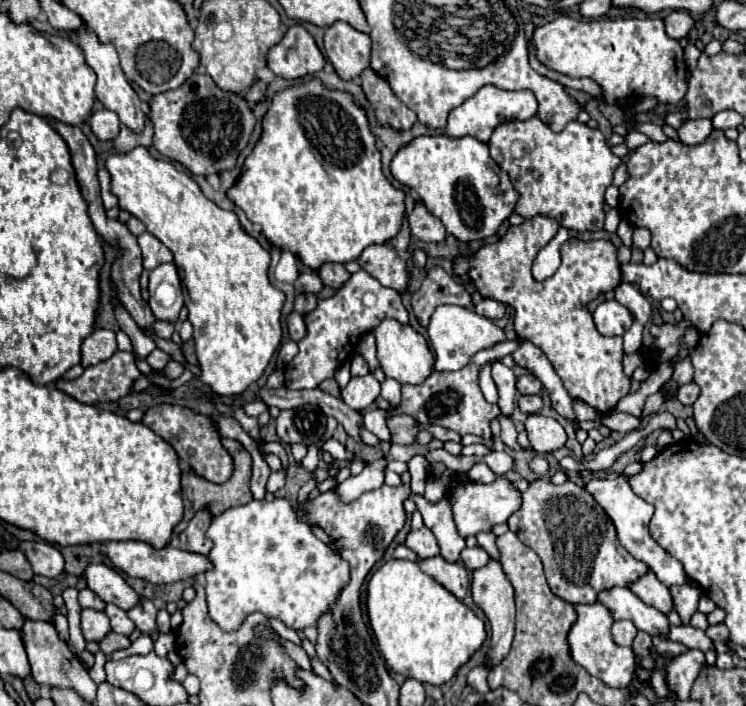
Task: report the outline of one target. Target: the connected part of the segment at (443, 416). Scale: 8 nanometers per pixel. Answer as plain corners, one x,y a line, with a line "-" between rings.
520,340
500,342
492,350
480,350
478,354
474,354
472,362
458,372
432,372
430,378
426,378
426,382
418,386
402,386
402,400
396,408
390,410
390,416
408,414
420,424
436,424
458,434
492,434
490,422
500,416
500,408
496,404
486,402
486,398
482,396
478,388
478,372
486,362
494,362
506,354
512,354
512,350
518,348
518,344

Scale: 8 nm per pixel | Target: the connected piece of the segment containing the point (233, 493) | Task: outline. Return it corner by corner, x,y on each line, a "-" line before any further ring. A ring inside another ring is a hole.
222,438
222,444
234,456
234,464
236,464
236,470
228,482
214,484
214,482
194,476
194,472
184,474
184,484
188,484
192,490
192,496
190,496
192,508
202,510
204,506
208,506
214,516
222,514
224,510
232,506
240,506
252,500
252,494
248,488
250,468
252,468
250,454
236,440

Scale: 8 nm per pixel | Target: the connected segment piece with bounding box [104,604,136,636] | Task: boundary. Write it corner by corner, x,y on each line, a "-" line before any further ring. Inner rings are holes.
108,604
104,612
106,612
106,616
110,618
110,624
112,624
112,630
114,630
114,632
124,634
124,636
130,636
132,630
136,628
134,622
128,618
128,614
126,614
122,608
118,608
118,606
114,606
114,604

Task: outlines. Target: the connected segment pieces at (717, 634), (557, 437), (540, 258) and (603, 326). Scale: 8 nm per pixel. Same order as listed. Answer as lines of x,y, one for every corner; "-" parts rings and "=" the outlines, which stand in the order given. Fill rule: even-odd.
724,624
708,626
706,634
708,634
708,636
710,636
714,642
728,642
728,638
730,638
730,632
726,630
726,626
724,626
=
530,414
526,420
526,432
530,438
532,448
538,454
548,454
564,446
566,442
566,432
564,428
548,416
542,414
=
560,228
558,234
548,242
548,246
538,252
534,266
532,266
532,276
536,280
546,280
558,270
558,266
560,266
560,246
566,240
568,240
568,230
=
606,300
594,310
594,324
604,336
622,336
632,326
632,314
616,300

